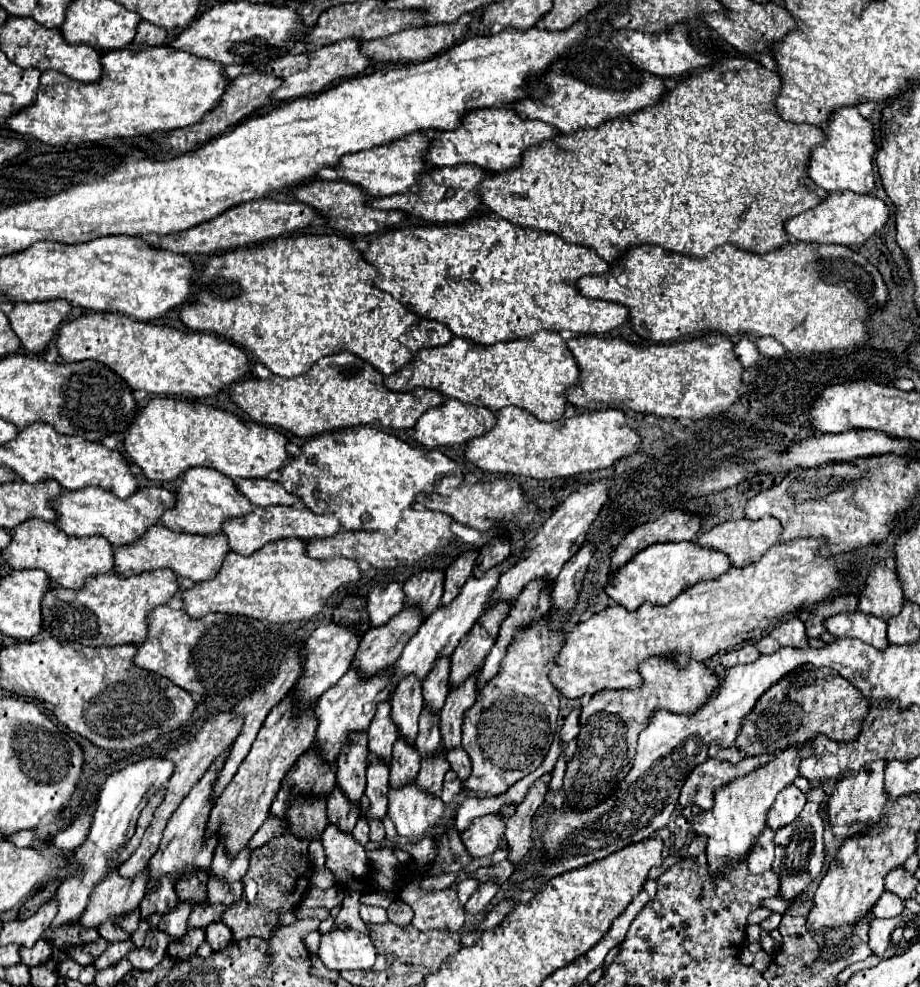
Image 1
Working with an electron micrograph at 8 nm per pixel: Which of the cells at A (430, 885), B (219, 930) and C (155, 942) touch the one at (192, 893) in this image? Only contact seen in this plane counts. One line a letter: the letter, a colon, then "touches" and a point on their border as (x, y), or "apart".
A: apart
B: apart
C: apart

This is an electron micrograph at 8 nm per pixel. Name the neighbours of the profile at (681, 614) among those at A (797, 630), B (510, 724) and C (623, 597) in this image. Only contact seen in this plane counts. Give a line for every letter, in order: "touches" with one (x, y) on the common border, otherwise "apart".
A: touches (784, 618)
B: touches (553, 663)
C: touches (675, 596)

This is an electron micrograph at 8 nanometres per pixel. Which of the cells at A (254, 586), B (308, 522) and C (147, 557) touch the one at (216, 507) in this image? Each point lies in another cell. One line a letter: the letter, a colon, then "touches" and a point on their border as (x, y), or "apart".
A: apart
B: touches (234, 517)
C: touches (189, 532)

